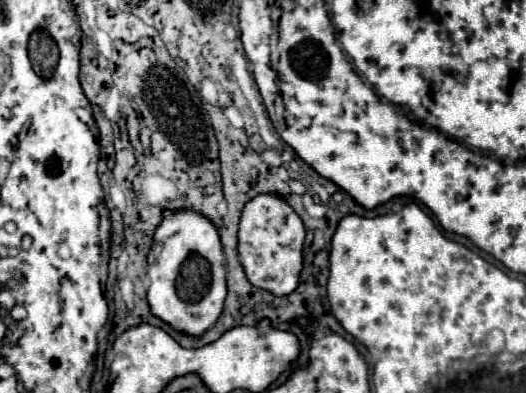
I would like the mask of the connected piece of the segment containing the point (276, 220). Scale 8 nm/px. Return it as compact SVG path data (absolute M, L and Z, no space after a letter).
M258 195L246 203L238 229L238 253L248 281L278 297L290 295L298 287L302 269L302 245L306 229L296 211L276 195Z

